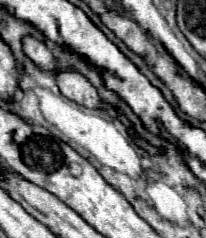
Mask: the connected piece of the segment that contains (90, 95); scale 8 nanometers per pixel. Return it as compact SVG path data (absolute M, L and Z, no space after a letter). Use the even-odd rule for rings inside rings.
M66 70L66 72L56 74L56 80L58 80L58 88L62 96L66 96L68 100L86 108L102 108L96 88L82 74Z

